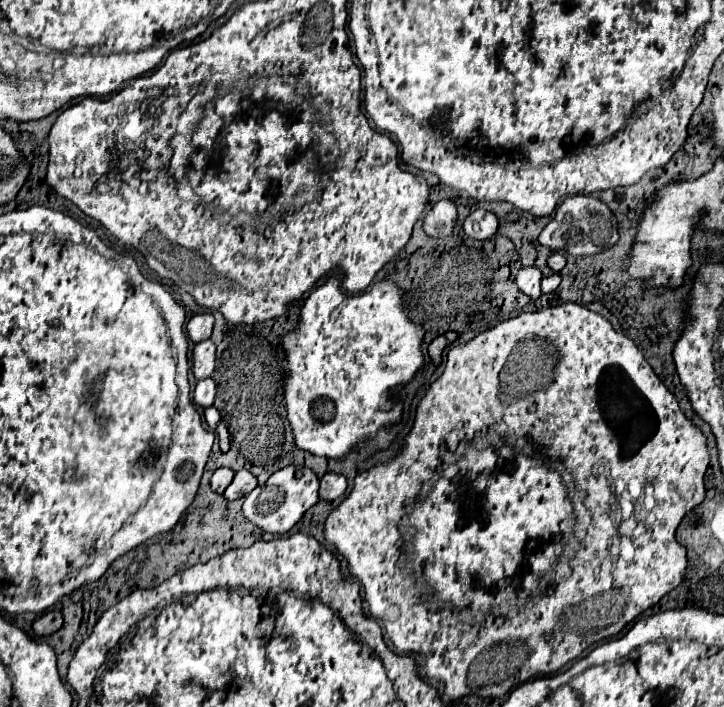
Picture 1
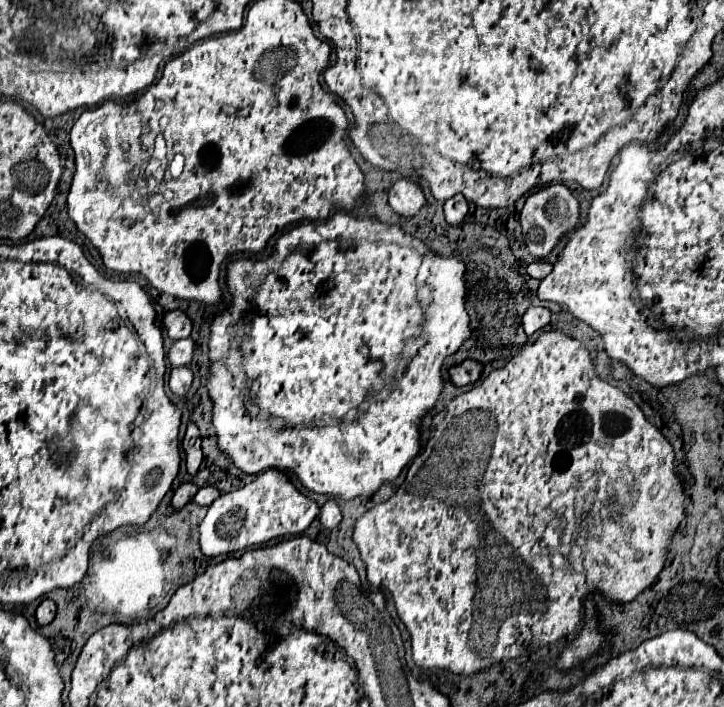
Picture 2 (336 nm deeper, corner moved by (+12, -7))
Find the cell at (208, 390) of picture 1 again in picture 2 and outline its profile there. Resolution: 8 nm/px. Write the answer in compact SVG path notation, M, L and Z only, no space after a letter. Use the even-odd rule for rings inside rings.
M176 367L170 371L170 379L168 379L168 387L172 393L184 397L188 393L192 385L192 371L190 367Z

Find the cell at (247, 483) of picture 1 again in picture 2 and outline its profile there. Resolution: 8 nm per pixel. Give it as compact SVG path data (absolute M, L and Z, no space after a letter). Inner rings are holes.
M202 487L196 495L194 495L194 503L196 505L204 505L204 507L208 507L208 505L212 505L212 501L214 499L218 499L220 497L220 491L216 489L216 487Z

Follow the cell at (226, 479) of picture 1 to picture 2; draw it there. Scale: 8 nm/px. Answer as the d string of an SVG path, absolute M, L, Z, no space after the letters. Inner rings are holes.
M182 483L176 491L174 491L174 497L172 497L172 509L182 509L188 501L192 501L192 497L196 495L198 487L194 483Z

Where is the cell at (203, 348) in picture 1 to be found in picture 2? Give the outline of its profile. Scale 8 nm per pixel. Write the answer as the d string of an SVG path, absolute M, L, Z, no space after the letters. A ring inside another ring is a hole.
M178 339L168 351L168 361L172 367L182 367L190 365L192 361L192 351L194 351L194 341L192 339Z

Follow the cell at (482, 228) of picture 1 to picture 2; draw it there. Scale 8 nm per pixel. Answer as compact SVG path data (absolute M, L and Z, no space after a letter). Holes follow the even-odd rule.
M456 193L444 203L444 215L450 225L460 225L466 219L466 213L468 213L468 201L460 193Z

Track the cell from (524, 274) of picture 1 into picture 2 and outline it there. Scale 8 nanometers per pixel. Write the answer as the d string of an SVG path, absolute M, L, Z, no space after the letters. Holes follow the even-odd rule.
M530 307L522 319L526 335L534 335L536 331L544 329L550 323L550 317L552 313L546 307Z

